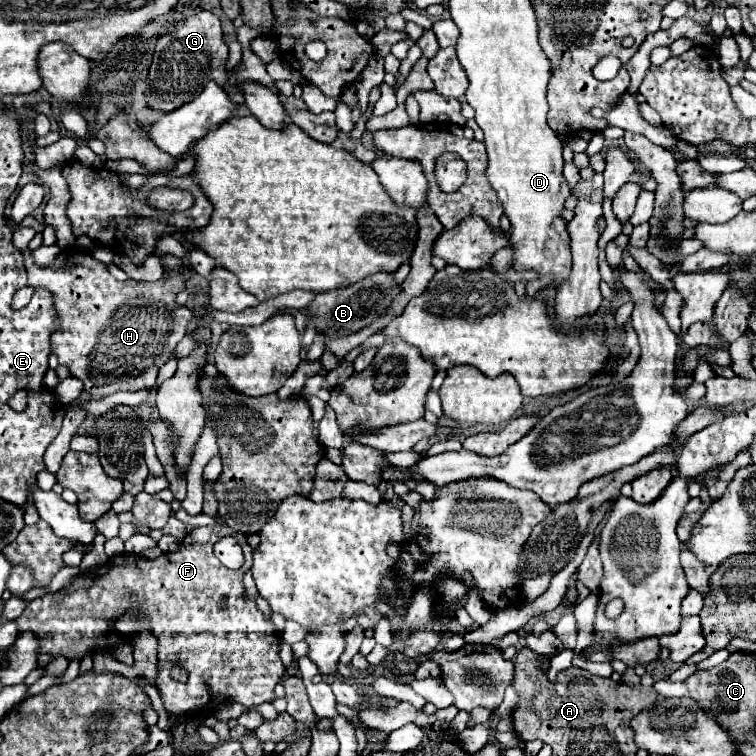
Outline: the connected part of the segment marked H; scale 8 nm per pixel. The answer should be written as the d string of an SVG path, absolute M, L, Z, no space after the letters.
M17 228L13 232L13 244L15 248L21 250L25 258L28 285L15 292L11 308L21 310L27 302L30 302L37 287L53 292L61 326L59 326L57 336L53 336L51 340L51 352L57 356L59 364L69 370L73 378L79 378L83 382L83 388L91 398L99 400L117 390L135 392L135 390L155 388L157 368L163 366L171 358L175 346L187 334L187 322L191 320L191 310L187 306L175 304L175 296L181 290L185 290L185 282L179 274L179 258L171 254L163 258L163 264L169 268L169 278L161 278L157 282L145 282L145 284L137 284L133 280L119 282L109 274L105 264L97 262L89 252L81 252L77 248L65 248L51 264L39 266L31 256L31 250L27 246L27 236L33 236L33 228Z

